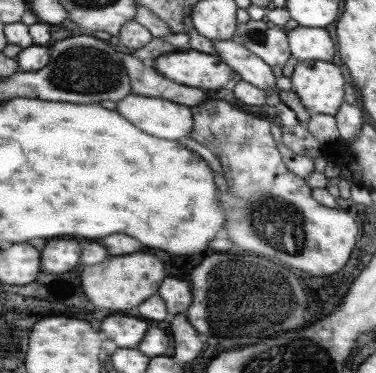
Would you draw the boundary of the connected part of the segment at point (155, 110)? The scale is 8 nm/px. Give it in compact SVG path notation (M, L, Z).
M130 94L117 103L117 110L124 112L124 116L134 124L144 128L144 132L164 140L187 141L195 126L191 107L174 104L170 100Z

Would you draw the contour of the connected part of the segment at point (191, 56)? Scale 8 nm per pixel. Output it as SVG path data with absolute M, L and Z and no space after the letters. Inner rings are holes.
M196 51L174 52L155 59L156 70L164 72L168 80L186 84L192 88L204 88L205 91L220 90L230 80L230 65L222 62L218 56Z

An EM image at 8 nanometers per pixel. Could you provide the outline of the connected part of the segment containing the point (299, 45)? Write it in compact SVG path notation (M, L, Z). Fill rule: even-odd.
M298 25L286 31L291 55L298 62L326 60L336 56L336 44L332 42L326 28L306 28Z

